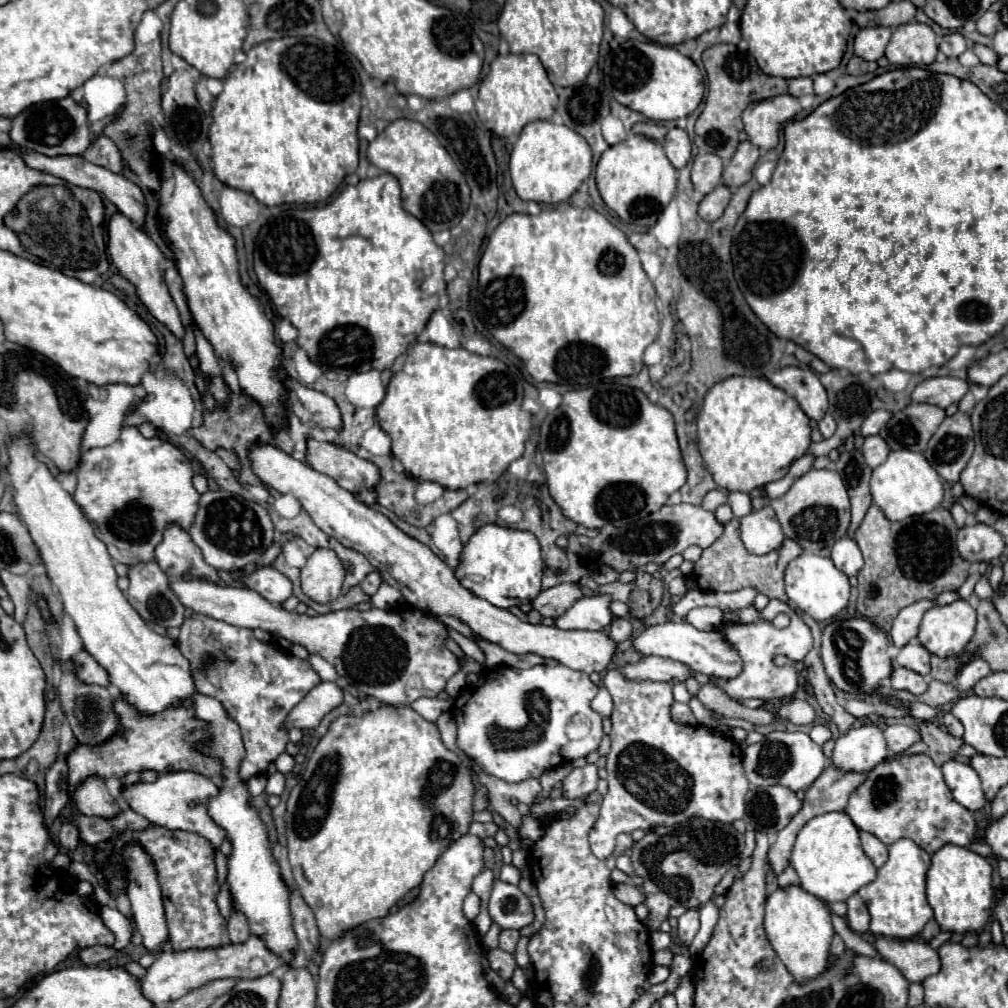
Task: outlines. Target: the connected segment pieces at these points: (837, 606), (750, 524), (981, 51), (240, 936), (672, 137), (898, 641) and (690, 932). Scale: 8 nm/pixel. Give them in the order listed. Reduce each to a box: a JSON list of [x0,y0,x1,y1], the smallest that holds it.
[[786,553,850,621],[740,507,784,555],[974,45,998,65],[228,907,250,943],[664,127,692,169],[892,599,934,647],[678,909,700,945]]

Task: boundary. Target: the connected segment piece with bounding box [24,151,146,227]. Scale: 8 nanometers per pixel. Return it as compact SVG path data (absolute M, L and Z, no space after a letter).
M28 151L28 153L24 155L24 161L26 161L28 167L40 169L40 171L46 171L46 173L52 173L52 175L56 175L56 177L68 181L70 185L78 185L78 187L86 187L86 189L94 189L94 191L102 193L102 195L108 197L128 219L132 219L132 221L136 221L140 227L144 227L144 223L146 223L146 199L144 199L144 193L142 193L142 189L140 189L136 183L128 181L124 175L116 175L116 173L112 173L112 171L100 167L100 165L94 165L94 163L86 161L86 159L80 157L80 155L72 155L72 157L70 157L70 155L64 155L64 157L46 157L46 155Z

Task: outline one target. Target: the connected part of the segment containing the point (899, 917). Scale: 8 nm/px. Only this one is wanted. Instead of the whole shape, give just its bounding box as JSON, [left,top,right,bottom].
[858,839,934,939]

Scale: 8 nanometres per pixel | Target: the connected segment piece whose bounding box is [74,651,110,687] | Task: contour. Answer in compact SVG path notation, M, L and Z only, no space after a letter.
M80 651L76 657L76 673L84 683L94 683L94 685L110 685L110 677L106 677L106 669L102 669L102 665L98 665L98 661L94 661L94 657L90 657L90 653Z

